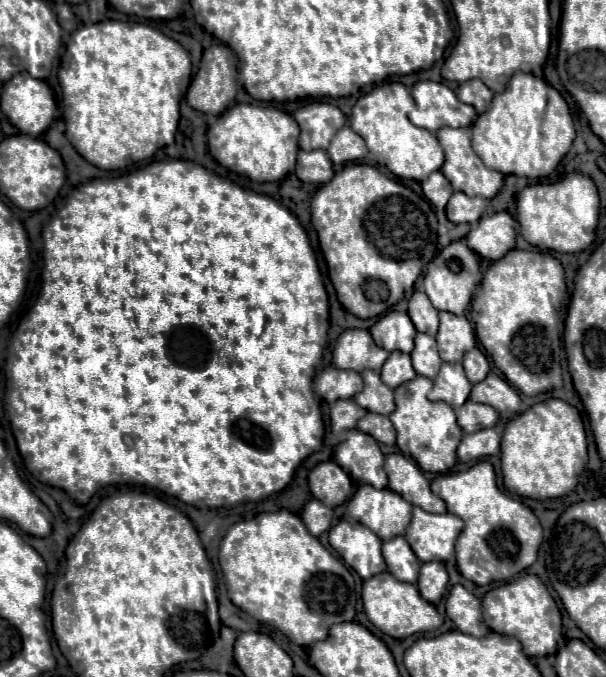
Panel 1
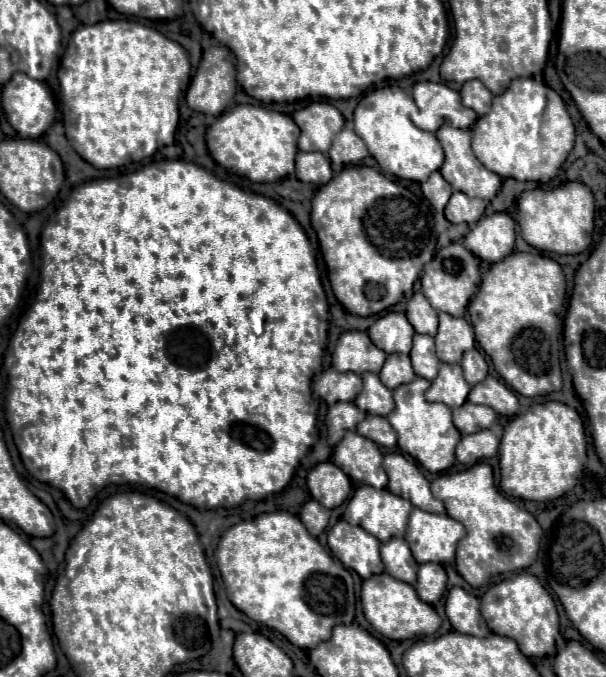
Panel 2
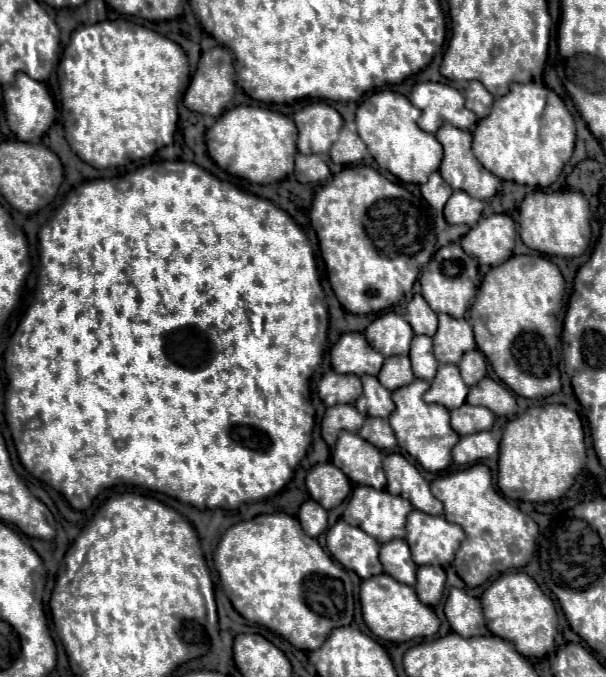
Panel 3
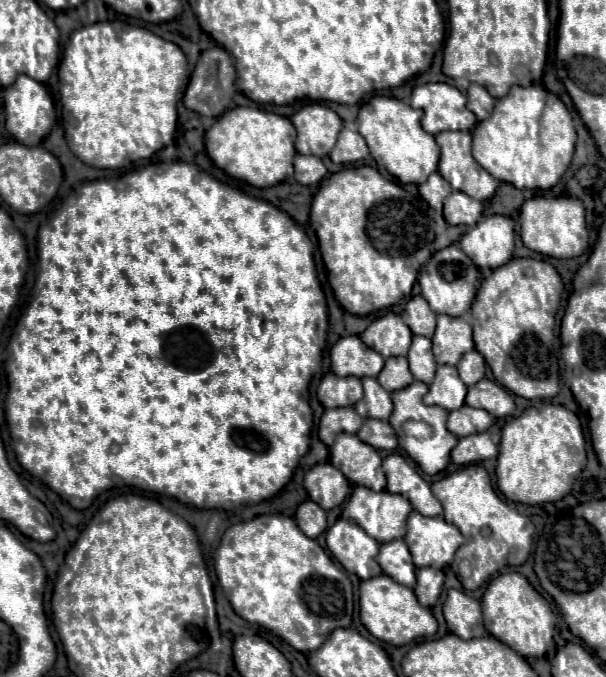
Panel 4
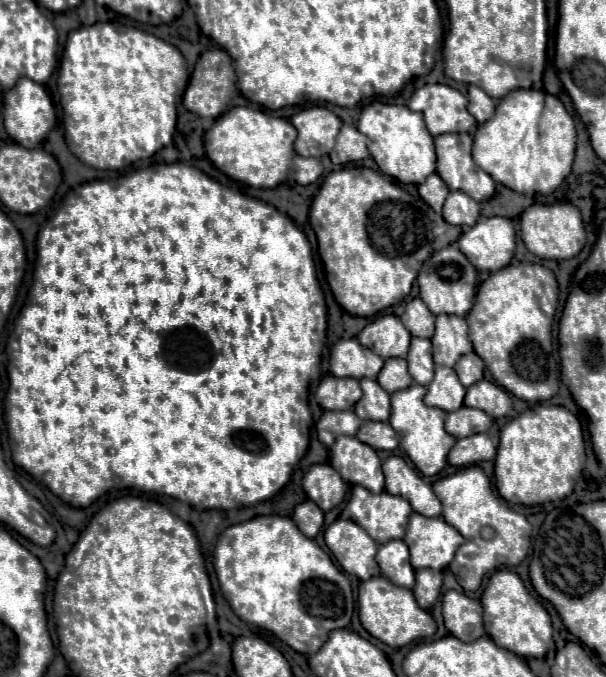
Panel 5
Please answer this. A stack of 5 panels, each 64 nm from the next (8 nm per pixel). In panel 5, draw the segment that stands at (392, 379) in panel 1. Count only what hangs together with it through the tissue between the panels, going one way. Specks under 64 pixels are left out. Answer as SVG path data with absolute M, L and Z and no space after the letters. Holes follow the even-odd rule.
M388 358L384 362L384 368L378 374L378 384L388 392L396 392L396 390L404 390L412 384L412 376L408 374L406 368L406 360L404 358Z

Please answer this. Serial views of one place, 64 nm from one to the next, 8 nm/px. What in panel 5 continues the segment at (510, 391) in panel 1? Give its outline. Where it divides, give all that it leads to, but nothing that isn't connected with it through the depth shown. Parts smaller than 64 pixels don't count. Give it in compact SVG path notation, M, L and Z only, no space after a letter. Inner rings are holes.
M480 380L480 382L472 384L472 388L466 390L464 406L478 408L478 410L486 412L490 418L502 418L512 410L512 400L498 384Z

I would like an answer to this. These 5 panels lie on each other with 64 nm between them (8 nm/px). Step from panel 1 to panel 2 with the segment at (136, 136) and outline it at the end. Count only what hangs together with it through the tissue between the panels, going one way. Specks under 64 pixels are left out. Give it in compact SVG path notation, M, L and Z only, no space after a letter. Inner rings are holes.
M108 20L78 28L58 70L70 146L94 168L118 168L174 143L179 98L189 87L190 72L186 50L144 24Z

